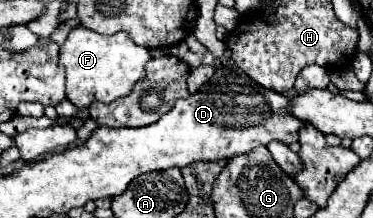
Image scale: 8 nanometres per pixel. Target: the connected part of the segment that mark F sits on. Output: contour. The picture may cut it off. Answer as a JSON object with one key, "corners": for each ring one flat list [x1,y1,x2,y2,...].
{"corners":[[75,27,59,49,59,65,67,71,67,99,79,109,89,107,93,101,109,105,125,97,133,85,145,77,145,63,149,59,151,51,133,45,127,33,101,35,85,27]]}

